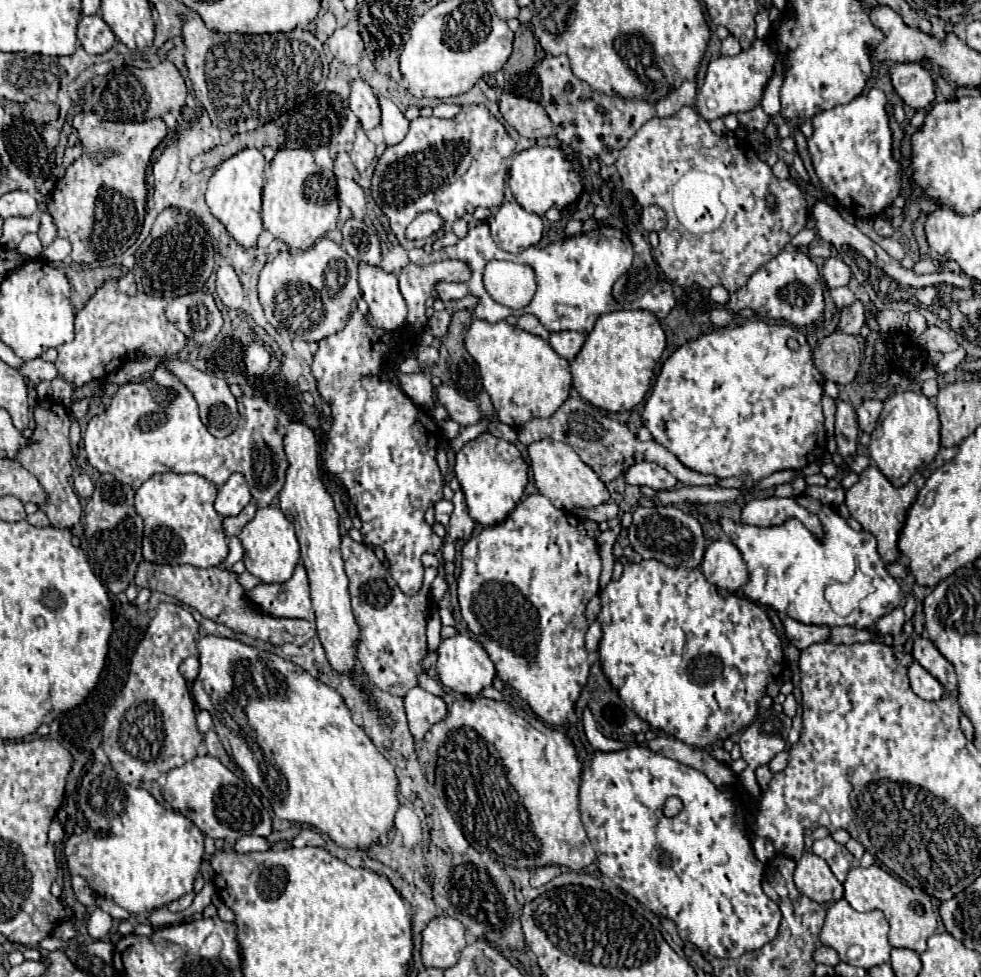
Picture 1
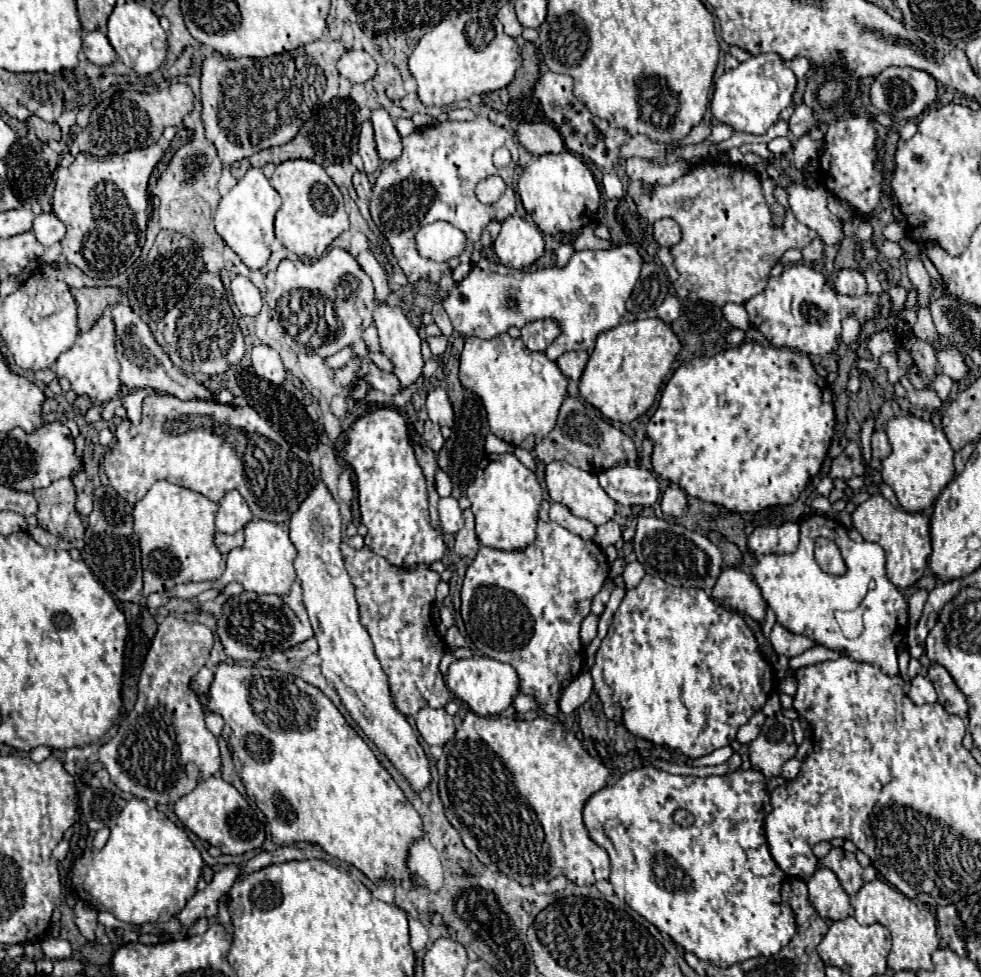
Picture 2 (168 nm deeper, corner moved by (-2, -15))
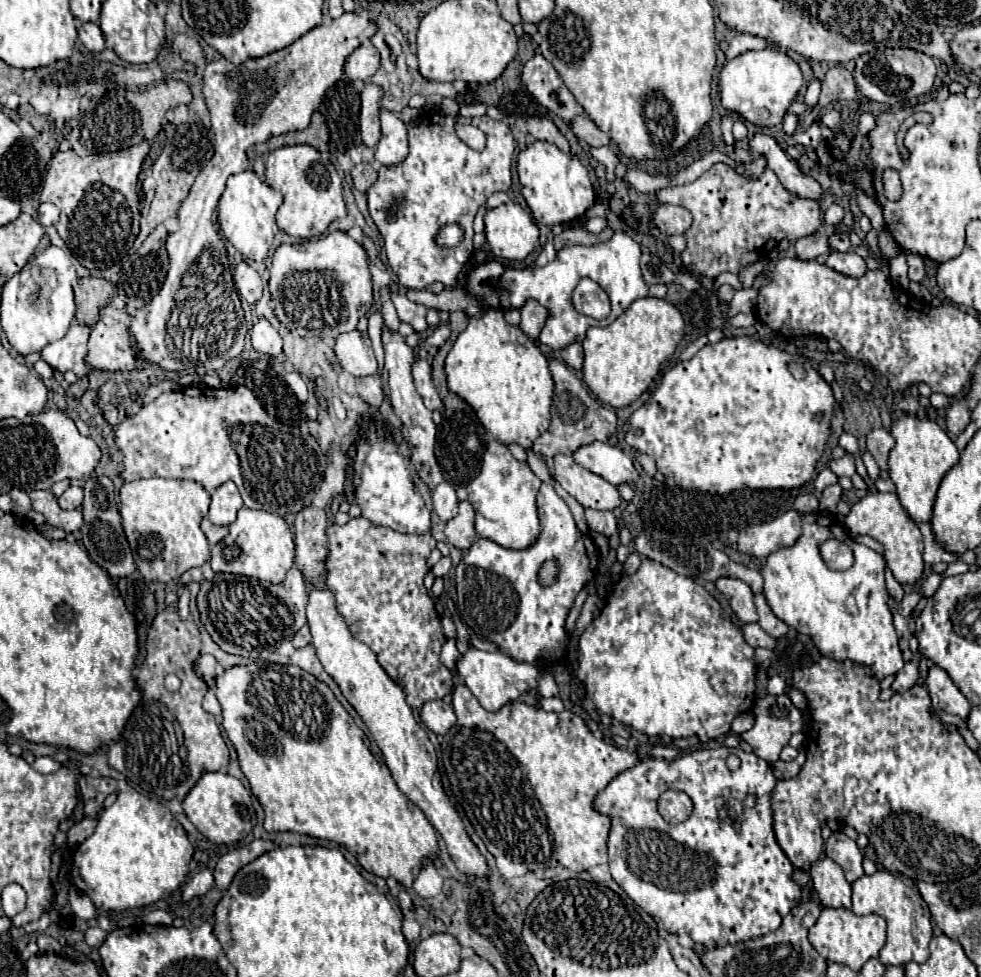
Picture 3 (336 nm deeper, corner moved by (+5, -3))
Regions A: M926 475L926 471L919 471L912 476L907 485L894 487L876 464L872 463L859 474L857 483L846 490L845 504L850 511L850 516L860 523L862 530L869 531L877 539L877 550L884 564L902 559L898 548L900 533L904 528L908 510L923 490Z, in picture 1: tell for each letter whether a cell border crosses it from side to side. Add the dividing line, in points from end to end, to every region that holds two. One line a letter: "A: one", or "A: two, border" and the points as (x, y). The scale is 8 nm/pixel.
A: one

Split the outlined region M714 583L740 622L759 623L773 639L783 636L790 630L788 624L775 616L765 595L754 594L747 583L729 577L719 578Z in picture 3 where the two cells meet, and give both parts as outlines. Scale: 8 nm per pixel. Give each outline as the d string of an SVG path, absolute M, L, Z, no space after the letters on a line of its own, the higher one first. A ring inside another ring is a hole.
M729 577L719 578L714 583L740 622L758 623L758 614L753 603L754 593L747 583Z
M757 593L753 595L753 603L755 603L757 614L758 614L758 623L769 636L773 639L777 639L780 636L783 636L790 630L788 624L785 624L783 620L779 620L767 600L765 595L762 593Z

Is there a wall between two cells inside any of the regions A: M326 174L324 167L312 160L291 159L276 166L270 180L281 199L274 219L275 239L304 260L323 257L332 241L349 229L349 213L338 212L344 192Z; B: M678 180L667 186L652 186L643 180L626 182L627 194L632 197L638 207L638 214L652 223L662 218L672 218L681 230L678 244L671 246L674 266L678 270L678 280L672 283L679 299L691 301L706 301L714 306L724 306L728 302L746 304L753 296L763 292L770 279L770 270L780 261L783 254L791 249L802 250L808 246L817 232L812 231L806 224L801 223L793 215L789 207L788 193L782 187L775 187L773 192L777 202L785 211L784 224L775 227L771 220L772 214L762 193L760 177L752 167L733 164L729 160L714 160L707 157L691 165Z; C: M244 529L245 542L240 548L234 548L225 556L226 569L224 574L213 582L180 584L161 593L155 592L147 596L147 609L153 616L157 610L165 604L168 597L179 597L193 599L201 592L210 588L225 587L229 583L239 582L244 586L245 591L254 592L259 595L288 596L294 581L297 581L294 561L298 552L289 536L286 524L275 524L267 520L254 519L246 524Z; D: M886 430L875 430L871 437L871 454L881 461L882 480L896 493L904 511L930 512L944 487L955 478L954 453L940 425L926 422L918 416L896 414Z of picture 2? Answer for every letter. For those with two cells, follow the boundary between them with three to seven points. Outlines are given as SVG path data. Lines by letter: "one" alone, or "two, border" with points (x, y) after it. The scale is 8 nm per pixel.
A: one
B: one
C: one
D: two, border (885, 430), (890, 450), (881, 461)

